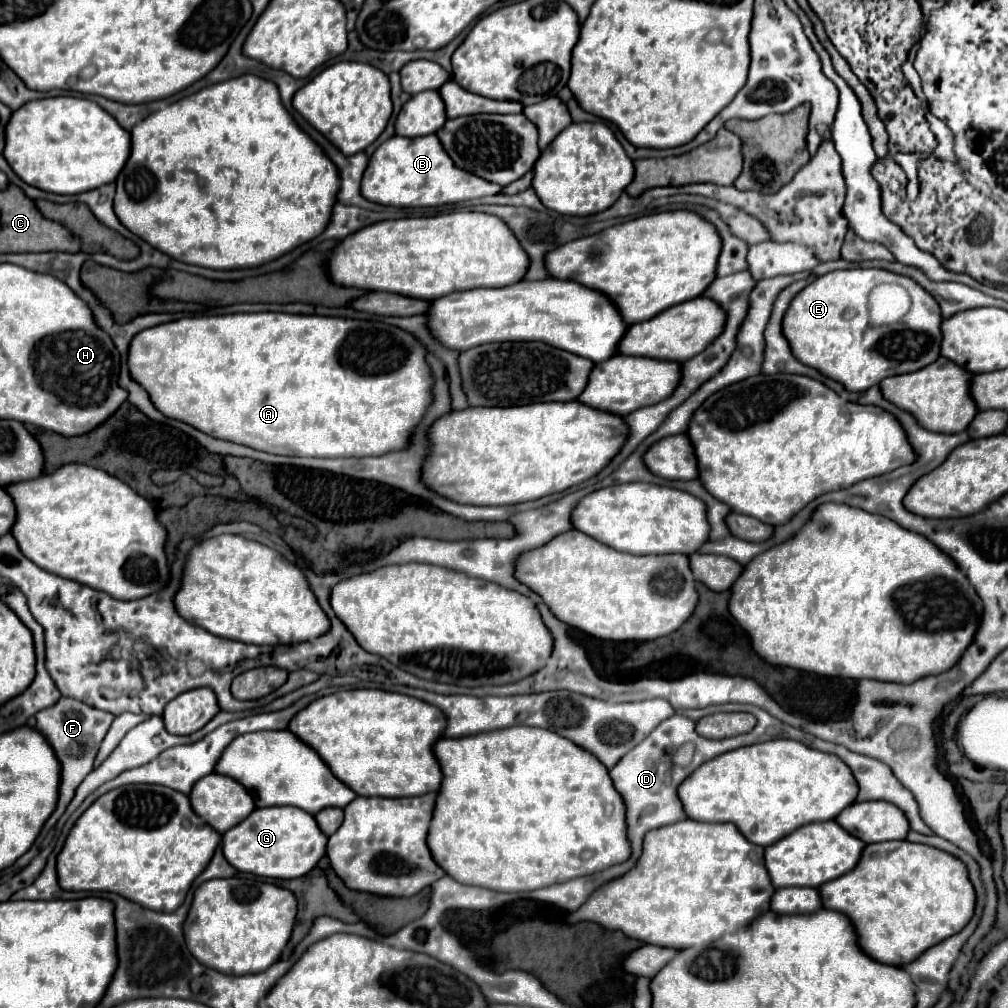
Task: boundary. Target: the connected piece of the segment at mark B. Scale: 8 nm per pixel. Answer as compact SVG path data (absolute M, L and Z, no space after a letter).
M400 135L390 137L374 151L362 177L362 195L368 201L392 207L452 205L468 199L496 195L500 191L500 185L488 183L486 179L456 167L452 159L448 159L444 147L440 147L440 139L436 139L436 135L424 135L416 139Z

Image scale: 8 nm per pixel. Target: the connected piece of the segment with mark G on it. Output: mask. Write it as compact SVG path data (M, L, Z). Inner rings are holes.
M298 807L254 809L252 815L248 815L242 823L238 823L236 827L232 827L222 835L222 851L232 867L244 873L254 873L260 877L274 877L274 879L294 879L310 873L316 867L316 863L326 855L326 843L328 837L320 831L316 819Z

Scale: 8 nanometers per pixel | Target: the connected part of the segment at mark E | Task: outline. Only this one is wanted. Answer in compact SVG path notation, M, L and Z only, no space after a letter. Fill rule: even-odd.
M844 269L818 277L790 303L782 325L796 359L840 381L848 391L866 391L886 377L918 371L934 363L942 349L942 313L936 299L910 277L884 269ZM878 283L898 283L912 297L910 313L896 325L876 327L868 319L868 293Z

